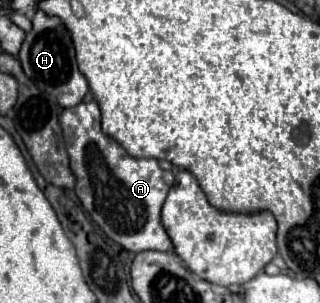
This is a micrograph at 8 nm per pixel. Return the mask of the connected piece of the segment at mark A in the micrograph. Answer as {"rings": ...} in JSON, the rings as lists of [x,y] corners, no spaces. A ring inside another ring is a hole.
{"rings":[[[81,102],[73,108],[65,108],[61,112],[61,128],[69,154],[69,168],[75,174],[75,194],[79,196],[83,208],[89,212],[93,222],[117,244],[131,252],[141,250],[173,250],[173,242],[169,240],[163,224],[161,224],[161,206],[167,198],[169,188],[175,178],[171,170],[163,170],[155,158],[133,158],[125,152],[121,144],[101,132],[101,112],[97,102]]]}

